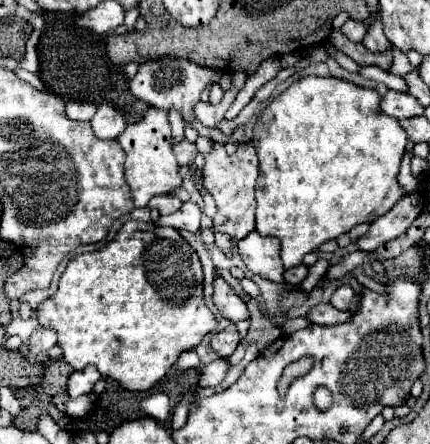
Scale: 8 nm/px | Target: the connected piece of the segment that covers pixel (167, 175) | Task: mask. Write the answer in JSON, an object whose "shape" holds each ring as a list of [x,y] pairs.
{"shape":[[[151,106],[142,120],[126,126],[126,130],[118,136],[118,142],[126,152],[124,174],[136,208],[146,208],[152,196],[172,192],[180,186],[182,178],[178,176],[178,162],[170,146],[170,122],[166,110]]]}

